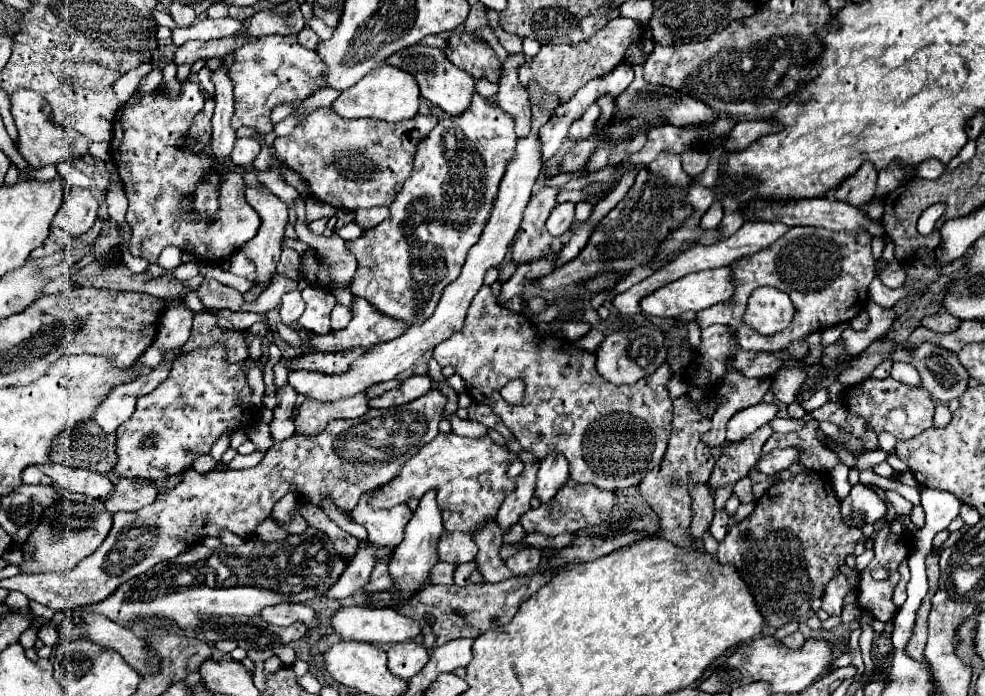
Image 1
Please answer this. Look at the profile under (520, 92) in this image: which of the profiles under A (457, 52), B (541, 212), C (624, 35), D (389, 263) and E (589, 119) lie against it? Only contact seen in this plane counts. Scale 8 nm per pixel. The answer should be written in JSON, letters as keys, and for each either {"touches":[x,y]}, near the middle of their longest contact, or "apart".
{"A":{"touches":[500,73]},"B":"apart","C":{"touches":[518,75]},"D":{"touches":[512,118]},"E":"apart"}

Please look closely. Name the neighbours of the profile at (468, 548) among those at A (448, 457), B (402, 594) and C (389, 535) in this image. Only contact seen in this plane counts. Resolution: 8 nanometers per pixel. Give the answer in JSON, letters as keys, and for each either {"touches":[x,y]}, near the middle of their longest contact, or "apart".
{"A":{"touches":[458,530]},"B":{"touches":[437,546]},"C":"apart"}

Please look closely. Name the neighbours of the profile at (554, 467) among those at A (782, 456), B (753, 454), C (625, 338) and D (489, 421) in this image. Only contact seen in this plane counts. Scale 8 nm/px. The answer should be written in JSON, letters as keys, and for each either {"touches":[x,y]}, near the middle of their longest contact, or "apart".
{"A":"apart","B":"apart","C":"apart","D":"apart"}

